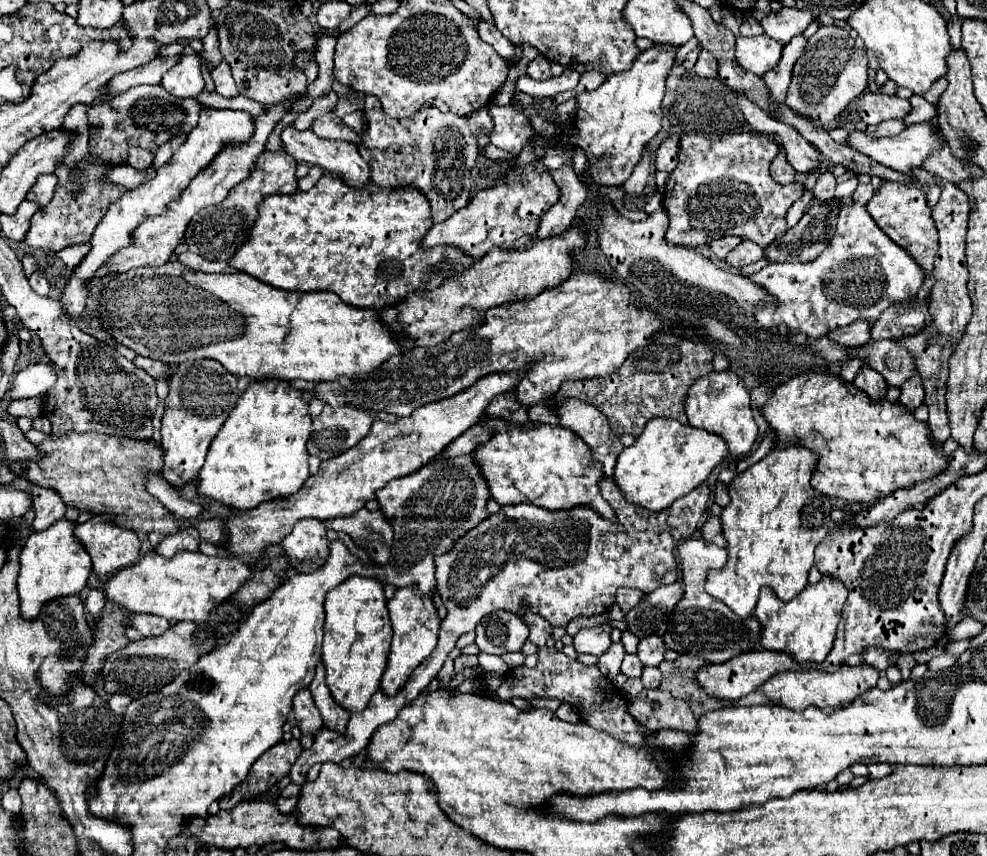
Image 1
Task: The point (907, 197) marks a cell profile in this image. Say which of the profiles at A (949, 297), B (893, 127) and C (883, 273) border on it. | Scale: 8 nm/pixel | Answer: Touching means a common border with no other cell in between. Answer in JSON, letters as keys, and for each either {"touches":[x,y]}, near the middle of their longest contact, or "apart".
{"A":{"touches":[938,241]},"B":"apart","C":{"touches":[892,239]}}

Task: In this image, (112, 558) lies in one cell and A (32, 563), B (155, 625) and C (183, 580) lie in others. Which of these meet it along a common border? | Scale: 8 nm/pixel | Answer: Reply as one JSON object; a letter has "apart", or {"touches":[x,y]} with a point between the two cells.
{"A":{"touches":[85,547]},"B":"apart","C":{"touches":[126,567]}}

